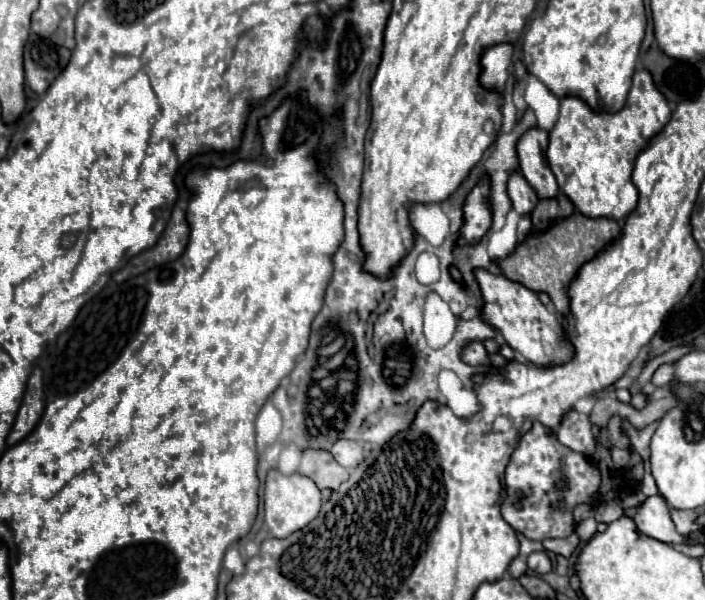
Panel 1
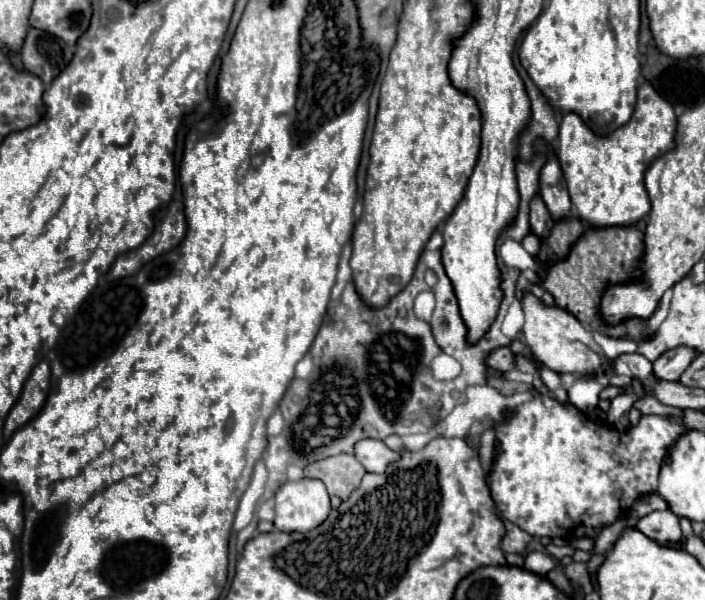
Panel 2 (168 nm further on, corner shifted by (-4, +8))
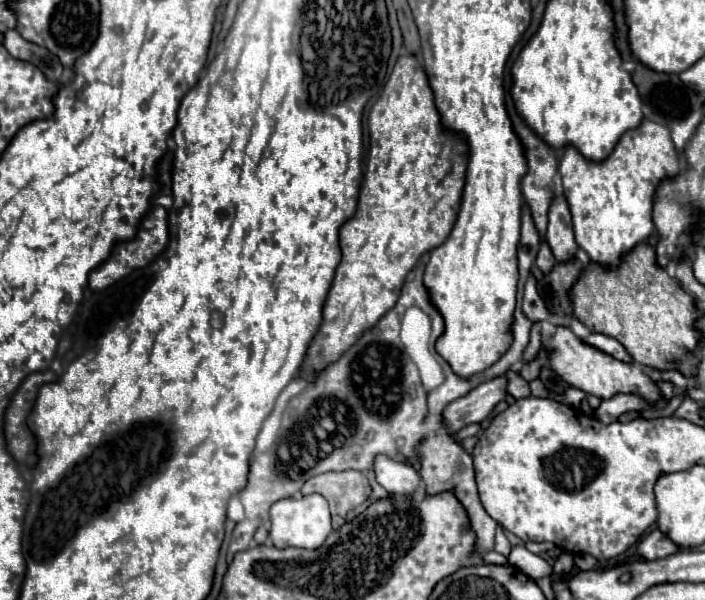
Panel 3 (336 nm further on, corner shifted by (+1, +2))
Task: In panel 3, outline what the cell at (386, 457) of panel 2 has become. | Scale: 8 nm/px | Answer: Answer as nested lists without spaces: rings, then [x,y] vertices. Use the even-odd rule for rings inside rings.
[[[384,454],[374,458],[372,470],[376,474],[376,482],[392,494],[412,494],[422,482],[420,474],[410,464],[396,462]]]

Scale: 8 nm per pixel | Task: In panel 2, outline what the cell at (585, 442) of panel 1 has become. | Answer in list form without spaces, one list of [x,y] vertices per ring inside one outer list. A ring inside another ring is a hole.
[[[535,364],[535,366],[537,366],[537,370],[539,370],[543,382],[547,384],[547,388],[549,388],[561,402],[567,402],[567,392],[561,388],[561,378],[559,378],[559,374],[553,372],[553,370],[549,370],[547,366],[541,366],[541,364]]]

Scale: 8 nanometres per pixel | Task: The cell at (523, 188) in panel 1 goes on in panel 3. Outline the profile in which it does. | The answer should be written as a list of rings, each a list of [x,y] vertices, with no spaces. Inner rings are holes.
[[[542,240],[542,242],[540,242],[538,256],[536,256],[536,264],[538,264],[538,268],[540,268],[542,272],[550,272],[552,266],[554,266],[554,262],[556,262],[556,258],[554,258],[554,254],[552,254],[548,242]]]

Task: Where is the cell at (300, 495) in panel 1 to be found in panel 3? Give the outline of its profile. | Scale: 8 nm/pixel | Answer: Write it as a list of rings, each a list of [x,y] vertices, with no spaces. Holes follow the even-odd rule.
[[[308,494],[300,498],[282,498],[274,502],[270,508],[270,540],[274,542],[276,548],[296,546],[296,548],[316,550],[322,546],[330,530],[332,530],[332,524],[330,524],[328,502],[320,494]]]

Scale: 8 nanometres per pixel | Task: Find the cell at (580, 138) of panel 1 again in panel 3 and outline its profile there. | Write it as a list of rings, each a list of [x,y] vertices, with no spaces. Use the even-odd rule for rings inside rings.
[[[644,118],[636,130],[626,132],[612,154],[602,162],[584,158],[572,144],[568,144],[560,160],[564,196],[572,212],[576,242],[588,252],[590,260],[616,266],[626,250],[644,242],[654,230],[652,194],[656,184],[678,172],[680,160],[670,130],[654,120]]]

